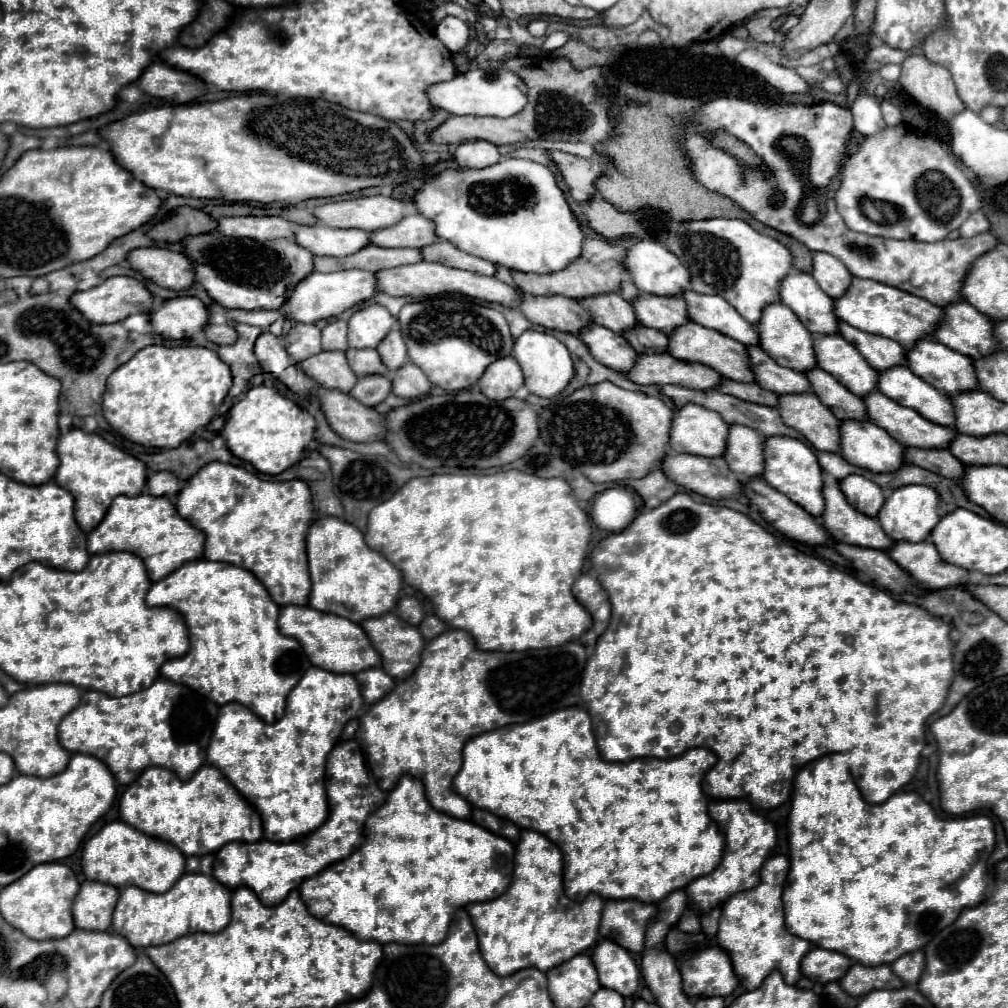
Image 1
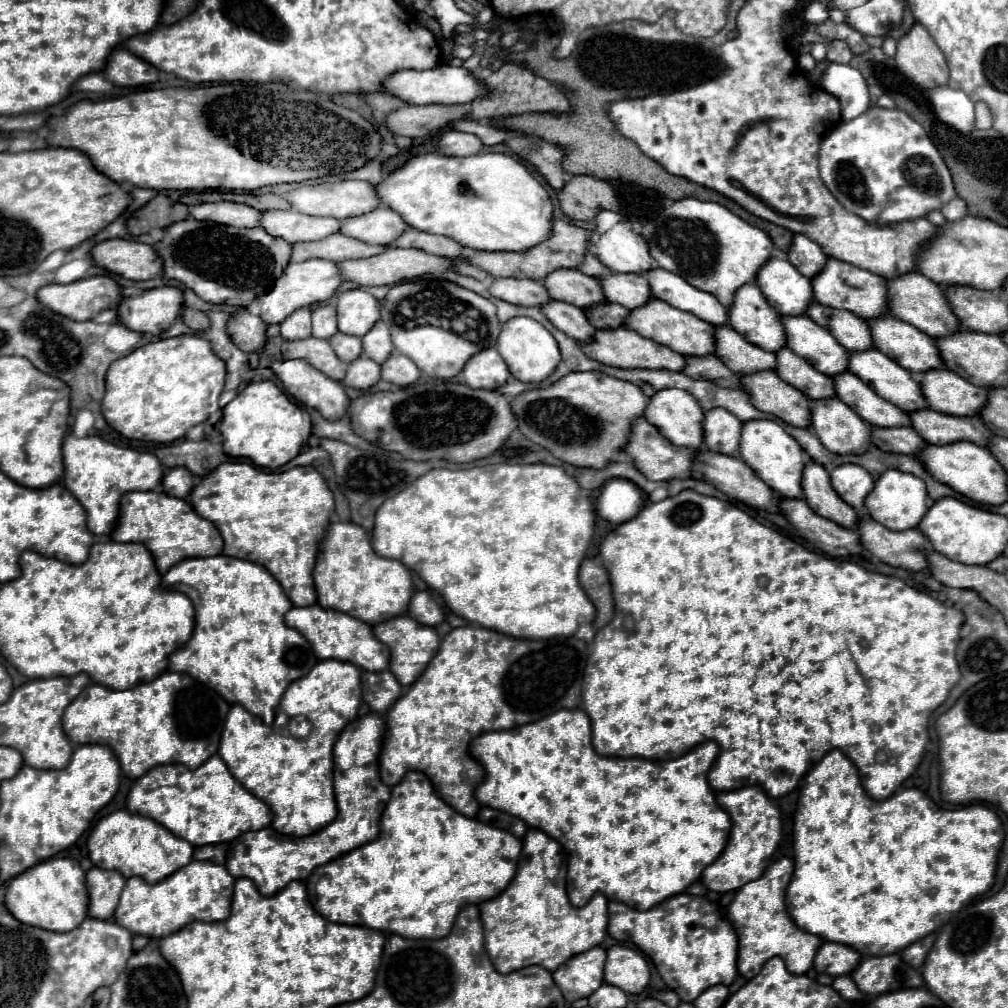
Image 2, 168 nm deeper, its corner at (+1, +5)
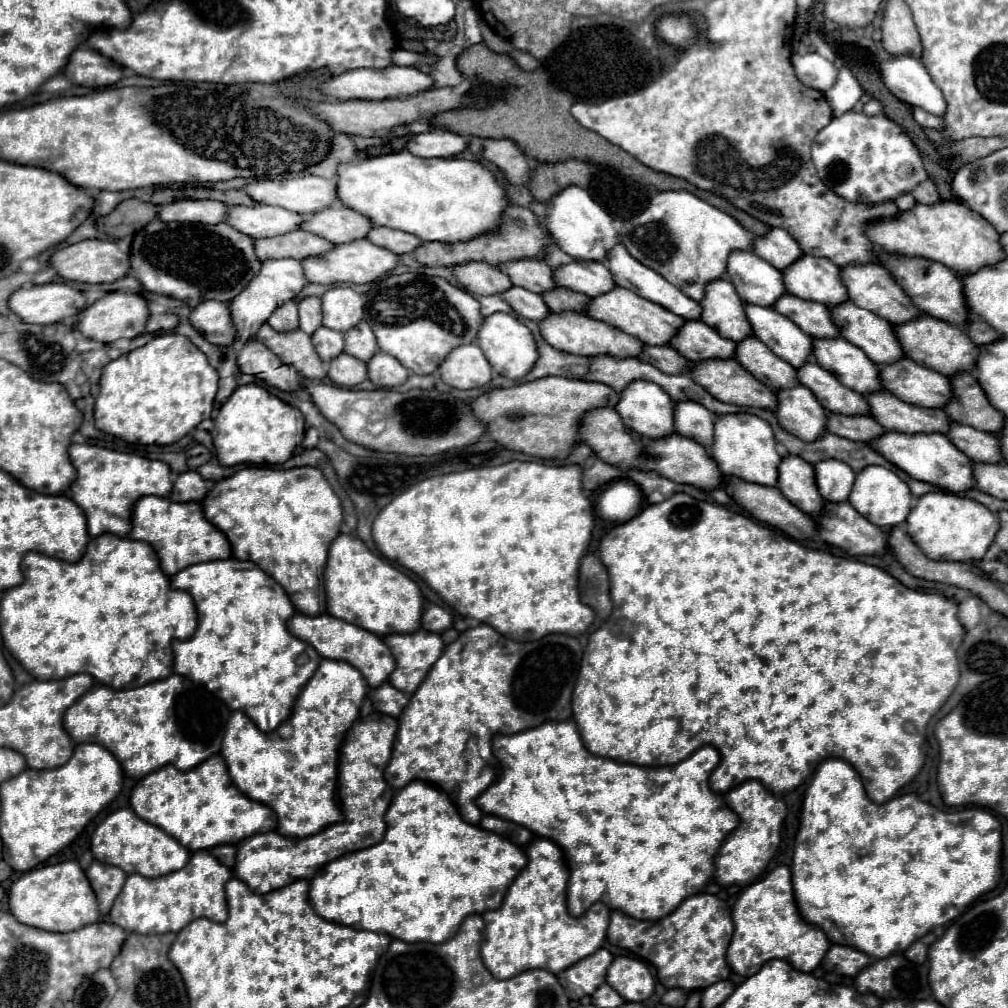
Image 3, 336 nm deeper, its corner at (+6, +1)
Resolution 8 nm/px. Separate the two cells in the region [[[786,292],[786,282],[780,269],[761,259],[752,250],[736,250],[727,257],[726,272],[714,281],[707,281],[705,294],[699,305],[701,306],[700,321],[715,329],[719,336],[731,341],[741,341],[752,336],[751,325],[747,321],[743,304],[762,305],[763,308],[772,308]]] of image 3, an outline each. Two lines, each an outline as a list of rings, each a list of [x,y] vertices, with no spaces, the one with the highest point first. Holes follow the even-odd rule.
[[[736,250],[727,257],[724,274],[744,304],[772,308],[786,292],[780,269],[761,259],[752,250]]]
[[[725,276],[707,281],[701,301],[700,321],[715,329],[719,336],[741,341],[752,336],[751,325],[743,310],[744,301],[735,292],[735,286]]]

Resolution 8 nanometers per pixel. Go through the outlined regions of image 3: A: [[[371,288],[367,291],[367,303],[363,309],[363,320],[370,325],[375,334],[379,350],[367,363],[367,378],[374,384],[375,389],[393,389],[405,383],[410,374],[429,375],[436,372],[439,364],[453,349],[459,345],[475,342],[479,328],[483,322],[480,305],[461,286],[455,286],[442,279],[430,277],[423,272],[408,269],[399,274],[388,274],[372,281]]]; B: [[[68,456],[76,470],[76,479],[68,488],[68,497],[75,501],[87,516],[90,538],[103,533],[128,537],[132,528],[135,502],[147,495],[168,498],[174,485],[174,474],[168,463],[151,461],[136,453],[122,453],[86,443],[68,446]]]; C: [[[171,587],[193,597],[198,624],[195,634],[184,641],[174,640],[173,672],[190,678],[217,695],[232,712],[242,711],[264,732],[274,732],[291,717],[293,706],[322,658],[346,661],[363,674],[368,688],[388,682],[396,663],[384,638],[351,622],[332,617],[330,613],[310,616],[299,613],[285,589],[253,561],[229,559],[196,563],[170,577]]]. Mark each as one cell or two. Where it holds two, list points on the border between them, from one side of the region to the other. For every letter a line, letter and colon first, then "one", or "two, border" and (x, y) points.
A: two, border (380, 350), (390, 353), (410, 373)
B: one
C: two, border (297, 611), (286, 623), (287, 629), (299, 639), (308, 642), (321, 658)

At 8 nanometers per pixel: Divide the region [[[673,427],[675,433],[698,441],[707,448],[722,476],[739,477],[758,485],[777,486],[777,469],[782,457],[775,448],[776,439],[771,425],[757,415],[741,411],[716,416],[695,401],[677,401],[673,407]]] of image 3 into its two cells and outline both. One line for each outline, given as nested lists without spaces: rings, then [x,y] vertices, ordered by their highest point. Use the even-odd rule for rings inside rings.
[[[677,401],[673,407],[675,433],[708,448],[713,443],[716,414],[695,401]]]
[[[741,411],[716,416],[713,443],[707,448],[707,453],[724,477],[739,477],[758,485],[777,486],[777,469],[782,457],[775,446],[771,425],[757,415]]]

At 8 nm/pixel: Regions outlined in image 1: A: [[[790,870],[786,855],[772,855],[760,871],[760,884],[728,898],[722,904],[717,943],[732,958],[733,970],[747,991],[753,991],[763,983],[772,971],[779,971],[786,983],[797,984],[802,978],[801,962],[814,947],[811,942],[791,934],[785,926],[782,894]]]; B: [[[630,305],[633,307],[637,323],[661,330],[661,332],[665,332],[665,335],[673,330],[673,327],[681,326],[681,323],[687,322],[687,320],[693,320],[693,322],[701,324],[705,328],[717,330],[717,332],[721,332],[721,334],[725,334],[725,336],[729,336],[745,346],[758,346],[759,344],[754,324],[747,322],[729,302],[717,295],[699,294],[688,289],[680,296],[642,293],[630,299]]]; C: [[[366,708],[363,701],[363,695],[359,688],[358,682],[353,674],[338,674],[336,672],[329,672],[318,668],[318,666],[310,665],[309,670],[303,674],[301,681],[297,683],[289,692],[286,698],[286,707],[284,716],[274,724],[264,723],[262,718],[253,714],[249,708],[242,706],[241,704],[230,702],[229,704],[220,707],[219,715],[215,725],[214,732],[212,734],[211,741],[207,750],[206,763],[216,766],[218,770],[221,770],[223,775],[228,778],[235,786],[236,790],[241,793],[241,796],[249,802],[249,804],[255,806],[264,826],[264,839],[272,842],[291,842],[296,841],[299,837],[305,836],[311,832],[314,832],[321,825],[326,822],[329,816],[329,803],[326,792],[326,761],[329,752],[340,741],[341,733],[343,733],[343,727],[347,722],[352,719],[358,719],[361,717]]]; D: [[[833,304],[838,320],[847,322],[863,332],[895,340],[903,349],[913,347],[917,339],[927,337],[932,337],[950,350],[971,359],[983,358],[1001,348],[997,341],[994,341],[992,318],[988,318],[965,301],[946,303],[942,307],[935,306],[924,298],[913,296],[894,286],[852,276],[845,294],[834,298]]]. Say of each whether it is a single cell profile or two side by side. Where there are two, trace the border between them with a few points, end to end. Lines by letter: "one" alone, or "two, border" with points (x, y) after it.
A: one
B: two, border (680, 294), (685, 307), (689, 319)
C: one
D: two, border (942, 307), (941, 317), (933, 325), (929, 333), (930, 336)

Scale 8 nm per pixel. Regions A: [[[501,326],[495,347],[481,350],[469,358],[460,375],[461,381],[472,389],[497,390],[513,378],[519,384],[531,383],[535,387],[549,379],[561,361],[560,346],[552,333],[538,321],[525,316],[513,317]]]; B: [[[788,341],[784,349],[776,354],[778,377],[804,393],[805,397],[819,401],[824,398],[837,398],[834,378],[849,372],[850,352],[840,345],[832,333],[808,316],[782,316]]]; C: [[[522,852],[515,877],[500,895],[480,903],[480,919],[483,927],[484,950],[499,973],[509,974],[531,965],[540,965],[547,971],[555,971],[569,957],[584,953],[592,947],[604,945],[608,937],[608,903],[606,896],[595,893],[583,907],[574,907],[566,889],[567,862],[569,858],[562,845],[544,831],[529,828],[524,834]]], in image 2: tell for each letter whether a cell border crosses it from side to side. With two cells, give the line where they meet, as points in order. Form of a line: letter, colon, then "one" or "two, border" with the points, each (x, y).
A: two, border (495, 347), (503, 358), (512, 378)
B: two, border (786, 347), (799, 354), (814, 368), (827, 373), (832, 378)
C: one

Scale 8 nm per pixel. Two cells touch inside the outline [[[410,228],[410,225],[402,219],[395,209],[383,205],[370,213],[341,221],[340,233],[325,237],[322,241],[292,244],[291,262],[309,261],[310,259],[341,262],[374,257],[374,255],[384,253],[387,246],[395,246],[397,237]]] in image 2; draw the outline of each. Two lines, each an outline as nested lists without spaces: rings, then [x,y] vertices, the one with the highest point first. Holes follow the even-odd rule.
[[[383,205],[370,213],[341,221],[340,233],[370,245],[395,246],[397,237],[410,228],[395,209]]]
[[[336,233],[325,237],[322,241],[292,244],[291,262],[309,261],[310,259],[341,262],[374,257],[374,255],[384,253],[385,250],[387,246],[370,245],[354,237]]]

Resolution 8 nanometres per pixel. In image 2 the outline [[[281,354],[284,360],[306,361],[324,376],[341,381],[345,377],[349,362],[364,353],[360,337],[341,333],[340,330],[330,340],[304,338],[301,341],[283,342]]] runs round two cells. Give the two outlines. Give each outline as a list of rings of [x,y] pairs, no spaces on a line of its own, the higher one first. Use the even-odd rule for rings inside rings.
[[[340,330],[330,337],[329,344],[332,345],[332,349],[334,349],[340,361],[347,364],[355,361],[357,357],[364,353],[360,337],[341,333]]]
[[[314,337],[304,338],[301,341],[284,340],[281,346],[284,360],[301,359],[330,379],[341,382],[344,379],[348,364],[336,356],[329,340]]]

